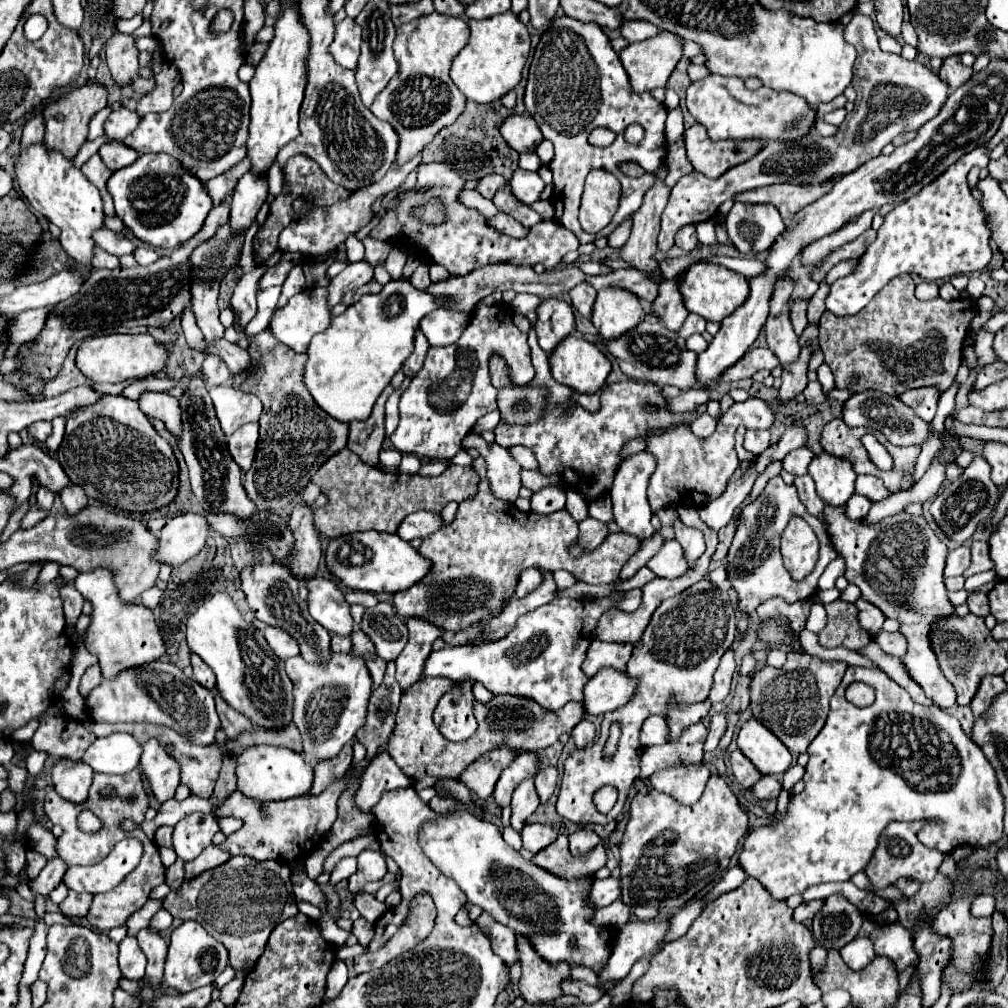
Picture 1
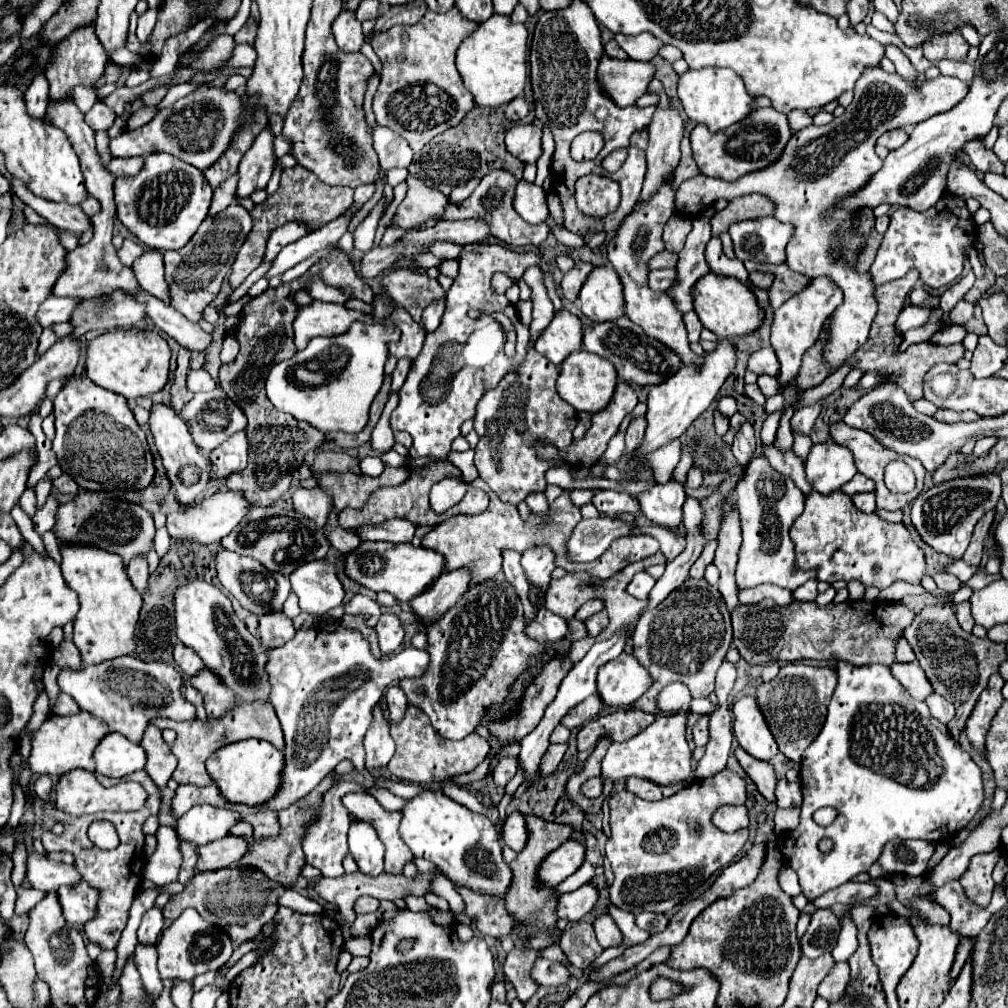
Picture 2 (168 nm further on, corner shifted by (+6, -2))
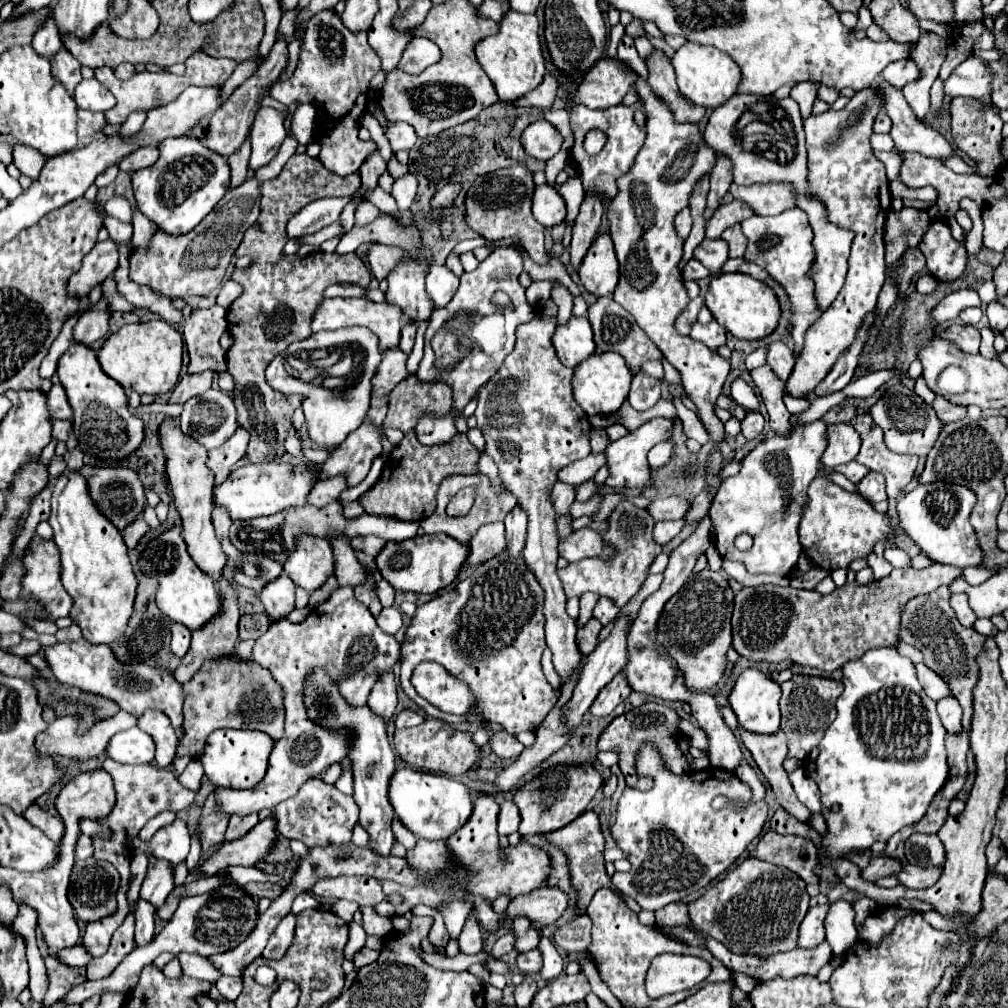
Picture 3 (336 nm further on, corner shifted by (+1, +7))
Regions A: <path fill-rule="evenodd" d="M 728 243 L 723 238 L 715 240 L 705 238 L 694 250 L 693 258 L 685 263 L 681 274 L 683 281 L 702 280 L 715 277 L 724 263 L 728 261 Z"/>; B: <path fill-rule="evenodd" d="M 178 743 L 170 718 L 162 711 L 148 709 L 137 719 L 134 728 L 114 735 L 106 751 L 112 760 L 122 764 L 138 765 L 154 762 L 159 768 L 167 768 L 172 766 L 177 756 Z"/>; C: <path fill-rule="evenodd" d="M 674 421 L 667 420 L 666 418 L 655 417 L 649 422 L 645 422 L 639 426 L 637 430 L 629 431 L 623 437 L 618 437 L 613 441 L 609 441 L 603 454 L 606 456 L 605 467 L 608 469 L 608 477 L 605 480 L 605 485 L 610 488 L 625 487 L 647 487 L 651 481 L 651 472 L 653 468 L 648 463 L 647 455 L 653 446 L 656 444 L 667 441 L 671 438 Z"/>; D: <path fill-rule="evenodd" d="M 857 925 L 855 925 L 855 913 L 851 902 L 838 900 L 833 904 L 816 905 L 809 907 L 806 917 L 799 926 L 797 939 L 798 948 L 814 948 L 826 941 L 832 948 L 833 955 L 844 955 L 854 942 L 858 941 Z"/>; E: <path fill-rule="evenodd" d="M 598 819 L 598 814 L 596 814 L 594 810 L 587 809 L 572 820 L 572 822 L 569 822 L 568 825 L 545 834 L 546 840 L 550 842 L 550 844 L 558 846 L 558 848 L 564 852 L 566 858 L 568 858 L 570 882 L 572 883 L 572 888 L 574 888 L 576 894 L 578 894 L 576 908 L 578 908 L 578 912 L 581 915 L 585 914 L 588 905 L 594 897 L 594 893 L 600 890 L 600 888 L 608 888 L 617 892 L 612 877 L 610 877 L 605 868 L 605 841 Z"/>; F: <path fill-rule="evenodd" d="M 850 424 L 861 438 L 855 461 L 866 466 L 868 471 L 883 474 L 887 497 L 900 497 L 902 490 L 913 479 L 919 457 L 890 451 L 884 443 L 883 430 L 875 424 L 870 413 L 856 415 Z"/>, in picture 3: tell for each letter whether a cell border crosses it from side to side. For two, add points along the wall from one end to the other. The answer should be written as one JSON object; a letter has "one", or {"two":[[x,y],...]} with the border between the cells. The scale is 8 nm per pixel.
{"A":{"two":[[693,257],[704,265],[715,274]]},"B":{"two":[[137,724],[151,737],[154,744],[154,761]]},"C":"one","D":{"two":[[829,904],[823,919],[825,940]]},"E":"one","F":"one"}

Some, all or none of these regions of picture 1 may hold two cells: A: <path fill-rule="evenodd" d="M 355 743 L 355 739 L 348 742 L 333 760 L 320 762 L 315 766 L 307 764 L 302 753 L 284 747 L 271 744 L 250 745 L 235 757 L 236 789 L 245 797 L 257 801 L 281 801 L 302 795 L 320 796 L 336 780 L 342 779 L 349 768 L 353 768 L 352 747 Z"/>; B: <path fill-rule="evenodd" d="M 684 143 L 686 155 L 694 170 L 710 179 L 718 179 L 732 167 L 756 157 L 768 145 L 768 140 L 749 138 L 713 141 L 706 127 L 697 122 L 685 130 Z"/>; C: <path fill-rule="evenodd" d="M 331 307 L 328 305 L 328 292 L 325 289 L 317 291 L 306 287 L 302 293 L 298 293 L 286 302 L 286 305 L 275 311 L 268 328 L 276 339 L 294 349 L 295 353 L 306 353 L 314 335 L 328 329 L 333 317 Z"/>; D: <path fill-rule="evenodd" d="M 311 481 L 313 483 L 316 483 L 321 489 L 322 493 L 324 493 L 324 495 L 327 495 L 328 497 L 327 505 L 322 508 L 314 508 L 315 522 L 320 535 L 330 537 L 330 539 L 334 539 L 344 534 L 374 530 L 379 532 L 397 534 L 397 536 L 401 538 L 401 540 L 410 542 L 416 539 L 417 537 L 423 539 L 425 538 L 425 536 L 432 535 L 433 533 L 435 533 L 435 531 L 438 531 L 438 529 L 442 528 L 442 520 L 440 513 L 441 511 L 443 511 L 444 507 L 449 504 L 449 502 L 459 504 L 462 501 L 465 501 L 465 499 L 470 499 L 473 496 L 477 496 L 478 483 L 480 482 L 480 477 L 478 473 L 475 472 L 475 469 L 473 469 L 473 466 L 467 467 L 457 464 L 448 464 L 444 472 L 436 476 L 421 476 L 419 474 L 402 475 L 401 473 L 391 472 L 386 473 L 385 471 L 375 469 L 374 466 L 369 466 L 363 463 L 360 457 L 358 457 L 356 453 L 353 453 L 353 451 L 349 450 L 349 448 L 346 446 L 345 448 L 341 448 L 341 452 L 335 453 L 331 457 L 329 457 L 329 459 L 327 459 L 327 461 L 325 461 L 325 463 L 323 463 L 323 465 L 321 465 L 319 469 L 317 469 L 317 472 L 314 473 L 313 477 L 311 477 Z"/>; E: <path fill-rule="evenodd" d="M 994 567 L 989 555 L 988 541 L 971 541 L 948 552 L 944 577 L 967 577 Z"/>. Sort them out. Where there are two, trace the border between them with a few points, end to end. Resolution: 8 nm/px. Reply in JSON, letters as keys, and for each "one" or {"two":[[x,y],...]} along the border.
{"A":{"two":[[314,766],[312,783],[306,794]]},"B":"one","C":"one","D":{"two":[[439,514],[424,510],[411,512],[396,527],[396,533]]},"E":{"two":[[970,543],[970,563],[963,572],[964,575]]}}

